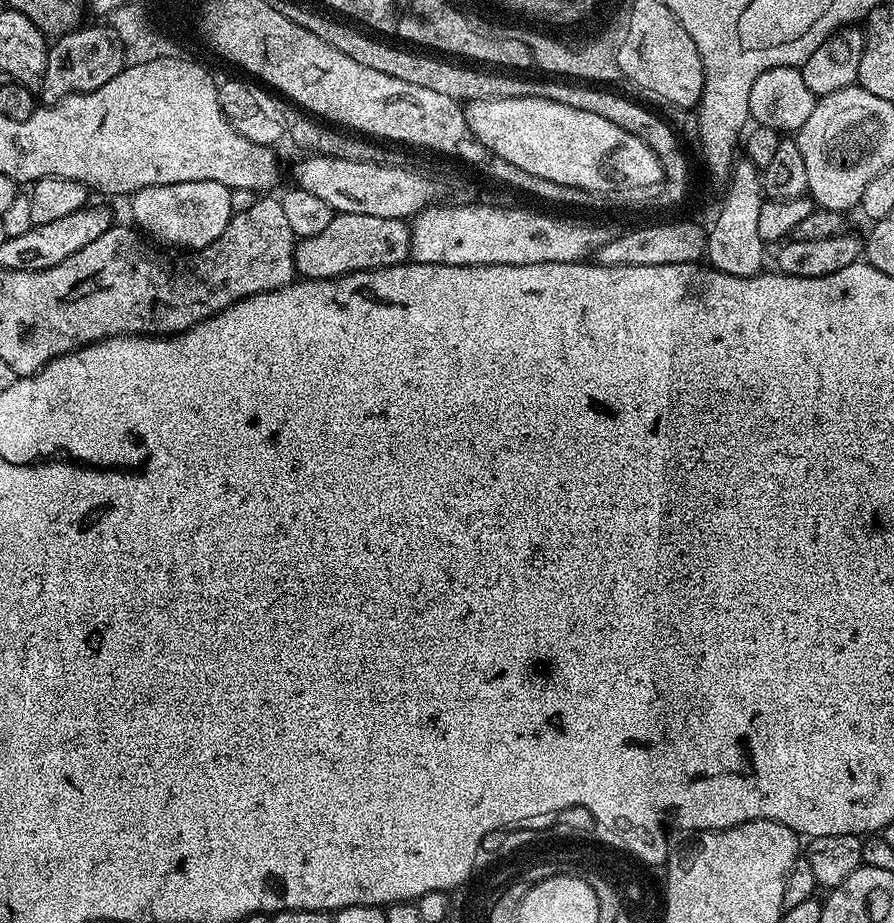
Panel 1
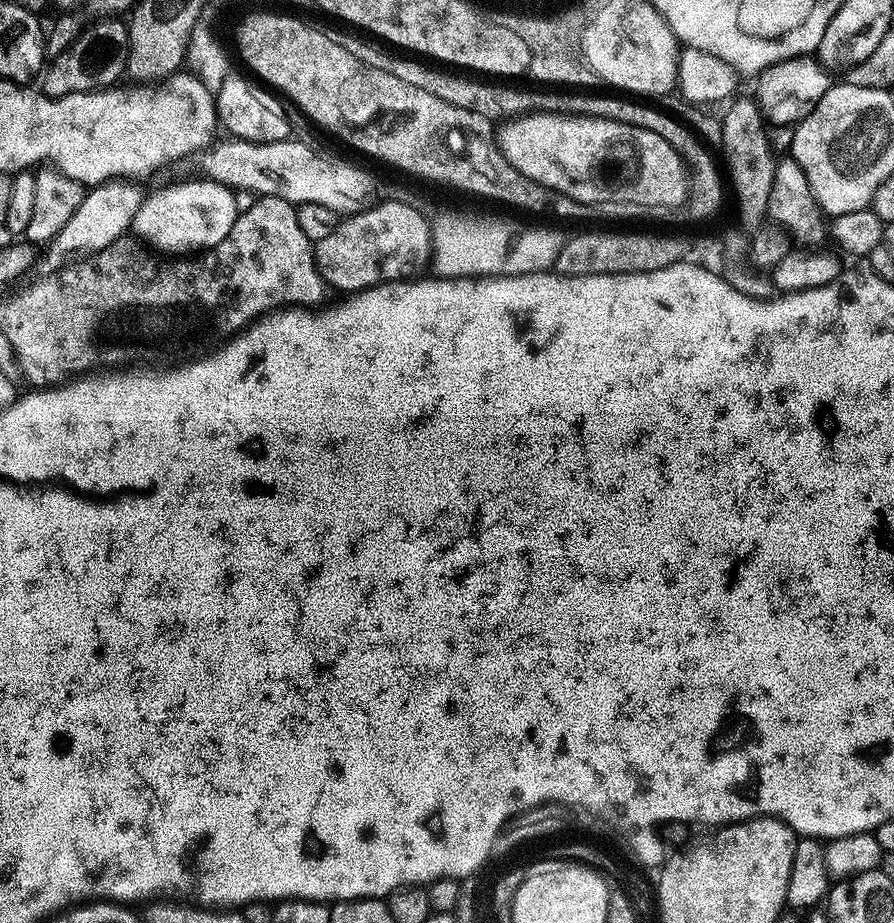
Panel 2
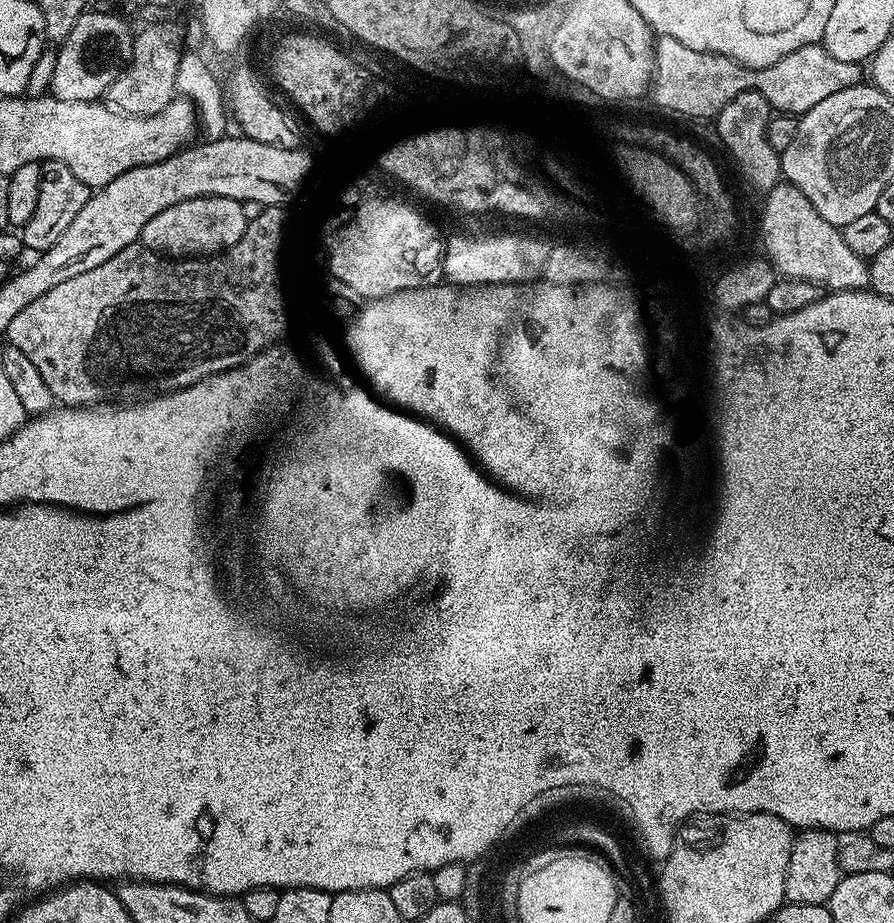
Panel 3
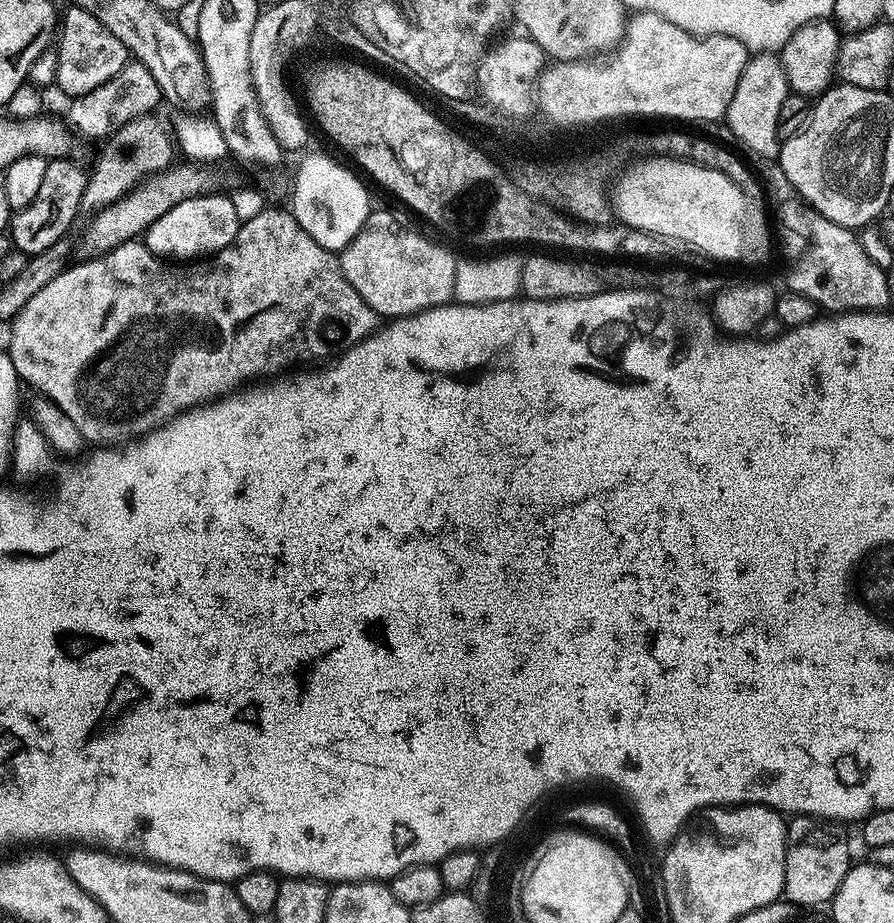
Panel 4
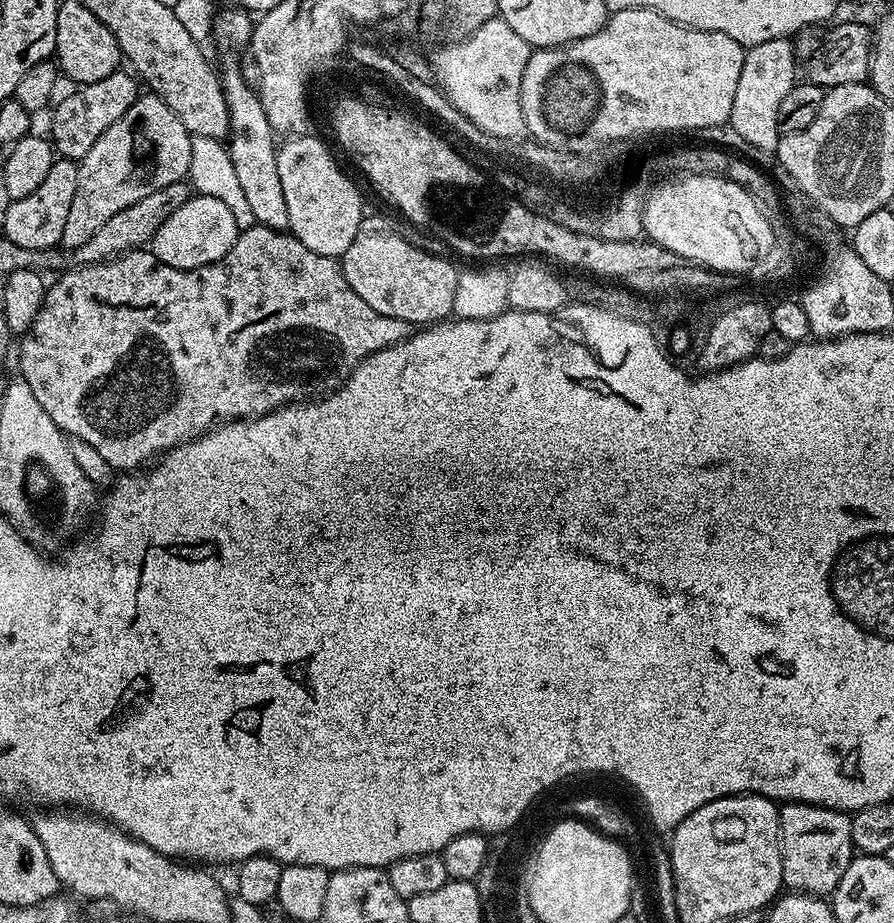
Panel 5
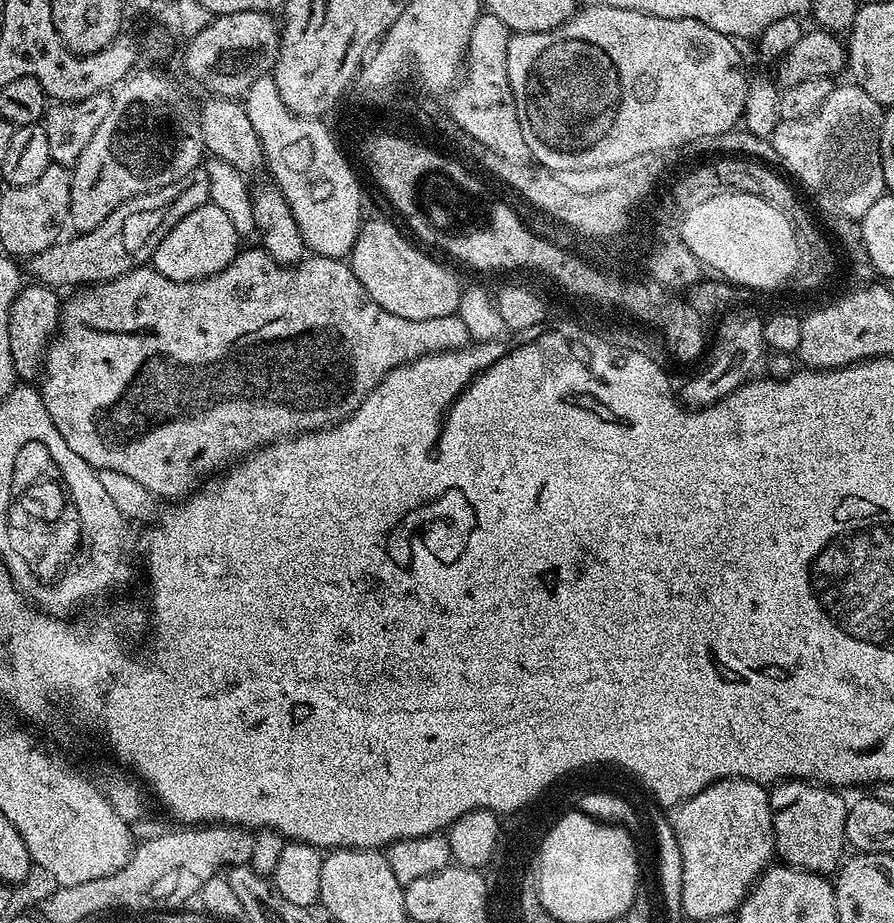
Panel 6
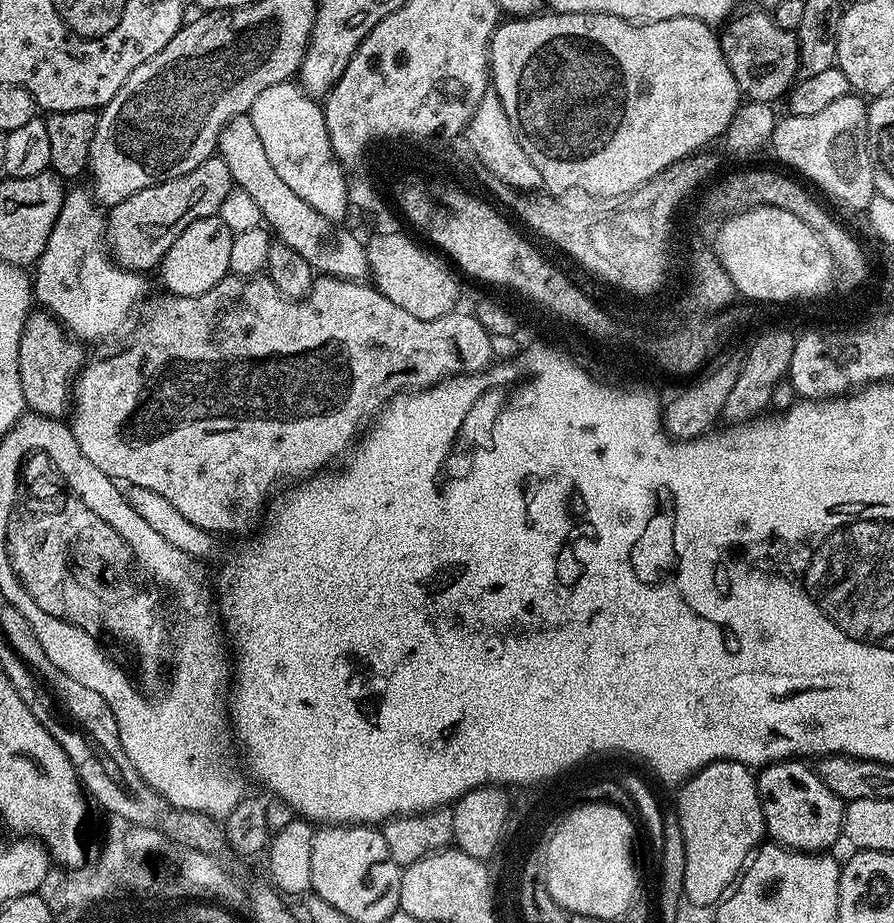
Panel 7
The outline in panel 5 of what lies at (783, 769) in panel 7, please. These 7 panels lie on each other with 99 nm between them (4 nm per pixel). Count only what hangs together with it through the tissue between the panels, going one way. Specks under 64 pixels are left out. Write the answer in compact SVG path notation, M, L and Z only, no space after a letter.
M799 802L781 803L779 809L783 887L796 894L821 898L831 897L838 882L842 882L842 874L846 874L846 866L850 866L850 862L854 859L852 816L847 812L839 812L837 808L823 808L817 804L801 804Z

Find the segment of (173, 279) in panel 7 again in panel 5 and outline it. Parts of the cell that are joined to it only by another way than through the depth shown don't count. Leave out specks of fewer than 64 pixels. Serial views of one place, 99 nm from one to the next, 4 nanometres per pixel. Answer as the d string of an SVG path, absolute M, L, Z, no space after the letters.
M192 194L185 204L170 214L170 218L166 218L166 222L162 222L162 226L158 226L150 241L150 251L166 266L197 268L223 258L230 246L234 246L237 235L234 215L226 203L218 198Z

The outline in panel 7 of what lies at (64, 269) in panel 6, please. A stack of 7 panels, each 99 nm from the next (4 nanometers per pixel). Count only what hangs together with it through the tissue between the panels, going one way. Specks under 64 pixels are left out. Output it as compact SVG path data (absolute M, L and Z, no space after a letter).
M214 154L206 158L202 166L194 166L190 174L182 174L146 190L138 190L138 194L130 194L106 212L106 243L112 259L129 272L148 274L151 268L153 271L159 265L166 250L174 246L174 238L178 238L190 222L219 213L233 187L230 166L226 166L219 154Z

